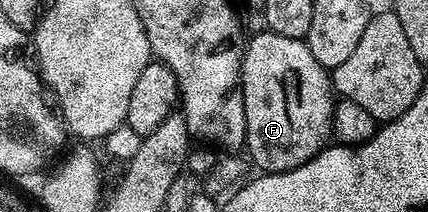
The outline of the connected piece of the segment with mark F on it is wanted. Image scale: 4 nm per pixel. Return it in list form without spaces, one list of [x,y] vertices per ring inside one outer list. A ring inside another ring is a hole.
[[[268,30],[250,35],[241,54],[241,93],[245,111],[247,156],[256,167],[257,164],[261,167],[262,173],[286,172],[303,166],[326,147],[333,131],[335,93],[330,73],[319,66],[319,62],[315,62],[315,54],[311,54],[304,40],[283,38],[283,34]]]

